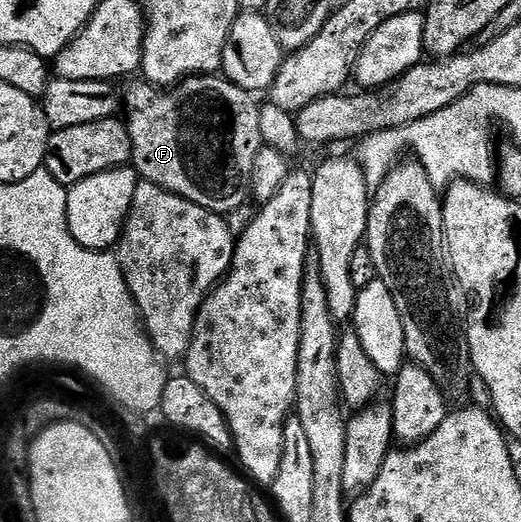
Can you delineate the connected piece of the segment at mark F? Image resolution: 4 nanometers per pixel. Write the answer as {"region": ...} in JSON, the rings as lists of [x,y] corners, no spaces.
{"region":[[[223,75],[186,77],[180,84],[168,88],[137,79],[122,93],[122,120],[132,140],[131,164],[137,174],[174,195],[190,199],[190,203],[198,203],[198,207],[225,215],[232,215],[235,209],[243,207],[244,200],[249,200],[254,159],[262,147],[259,114],[257,98]]]}

